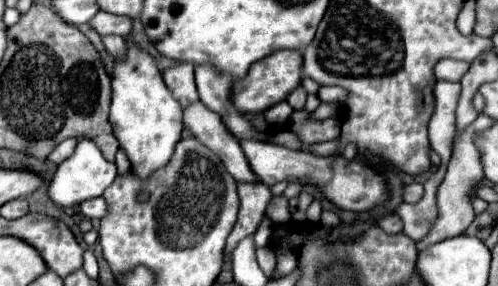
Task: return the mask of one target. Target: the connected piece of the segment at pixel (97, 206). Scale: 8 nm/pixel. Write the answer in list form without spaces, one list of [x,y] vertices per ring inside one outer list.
[[[101,196],[101,198],[93,198],[93,200],[89,200],[89,202],[83,202],[79,208],[81,208],[83,216],[87,216],[87,218],[97,218],[97,220],[103,218],[103,216],[105,216],[105,210],[107,210],[103,196]]]

